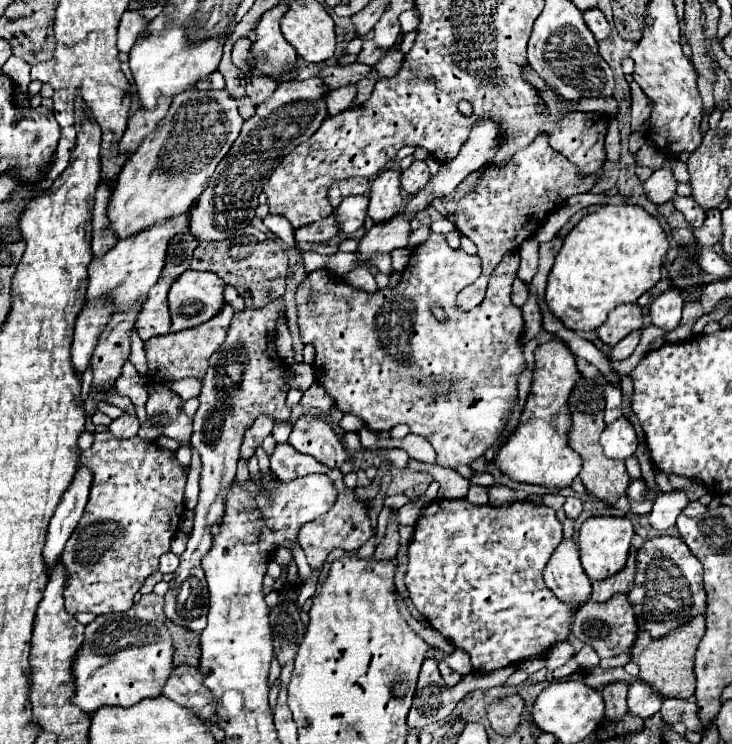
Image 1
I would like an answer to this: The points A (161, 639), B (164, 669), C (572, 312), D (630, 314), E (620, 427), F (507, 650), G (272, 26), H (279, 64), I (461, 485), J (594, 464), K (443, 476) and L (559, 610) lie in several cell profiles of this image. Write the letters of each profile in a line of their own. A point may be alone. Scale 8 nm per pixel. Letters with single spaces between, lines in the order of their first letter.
A B
C
D
E
F L
G H
I K
J

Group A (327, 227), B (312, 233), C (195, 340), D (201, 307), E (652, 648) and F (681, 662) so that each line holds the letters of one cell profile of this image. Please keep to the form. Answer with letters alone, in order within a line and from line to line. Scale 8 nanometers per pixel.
A B
C
D
E F

